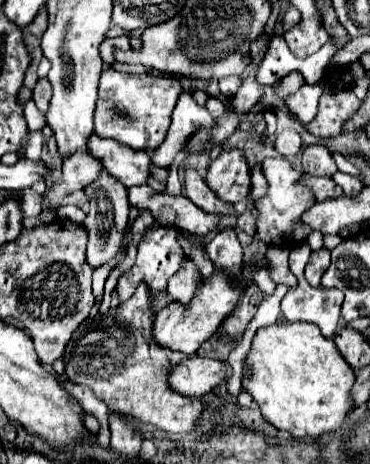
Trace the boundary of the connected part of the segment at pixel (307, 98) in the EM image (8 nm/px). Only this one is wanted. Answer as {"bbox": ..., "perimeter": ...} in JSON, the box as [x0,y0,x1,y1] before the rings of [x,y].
{"bbox":[287,80,333,124],"perimeter":[[[325,80],[317,84],[305,84],[287,100],[287,108],[297,116],[301,124],[309,124],[317,114],[317,102],[325,90],[333,90],[333,86],[325,86]]]}

